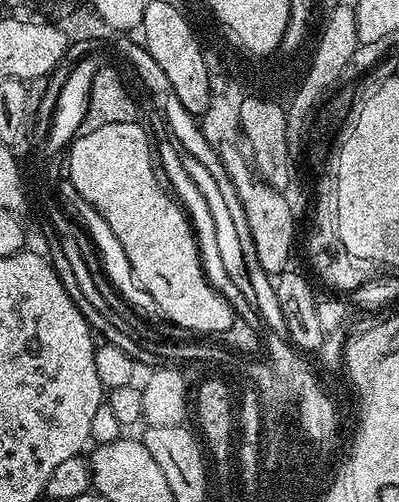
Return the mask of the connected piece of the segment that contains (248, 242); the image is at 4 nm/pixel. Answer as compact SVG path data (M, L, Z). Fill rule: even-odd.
M125 38L121 44L121 52L125 55L125 60L129 64L133 64L133 68L137 71L137 76L154 92L155 95L161 96L161 112L165 115L165 120L169 123L169 132L174 141L179 145L180 151L187 154L190 152L199 163L205 167L205 172L211 179L217 183L217 192L221 195L219 200L220 207L225 208L231 213L231 218L235 222L235 231L239 238L241 249L243 249L243 262L247 262L247 275L251 277L251 296L258 305L269 304L269 306L277 303L277 290L275 280L272 275L269 275L267 270L263 268L259 262L258 251L255 250L254 239L251 236L251 229L247 226L247 217L244 214L243 203L240 202L239 194L236 193L235 185L231 182L231 178L227 176L227 170L224 169L224 164L220 160L219 154L215 148L208 142L204 136L204 130L201 128L198 117L193 116L183 106L183 102L179 102L179 98L173 93L171 82L167 82L167 74L163 74L159 62L155 62L155 58L151 58L151 54L145 49L144 43L137 44L133 38Z

